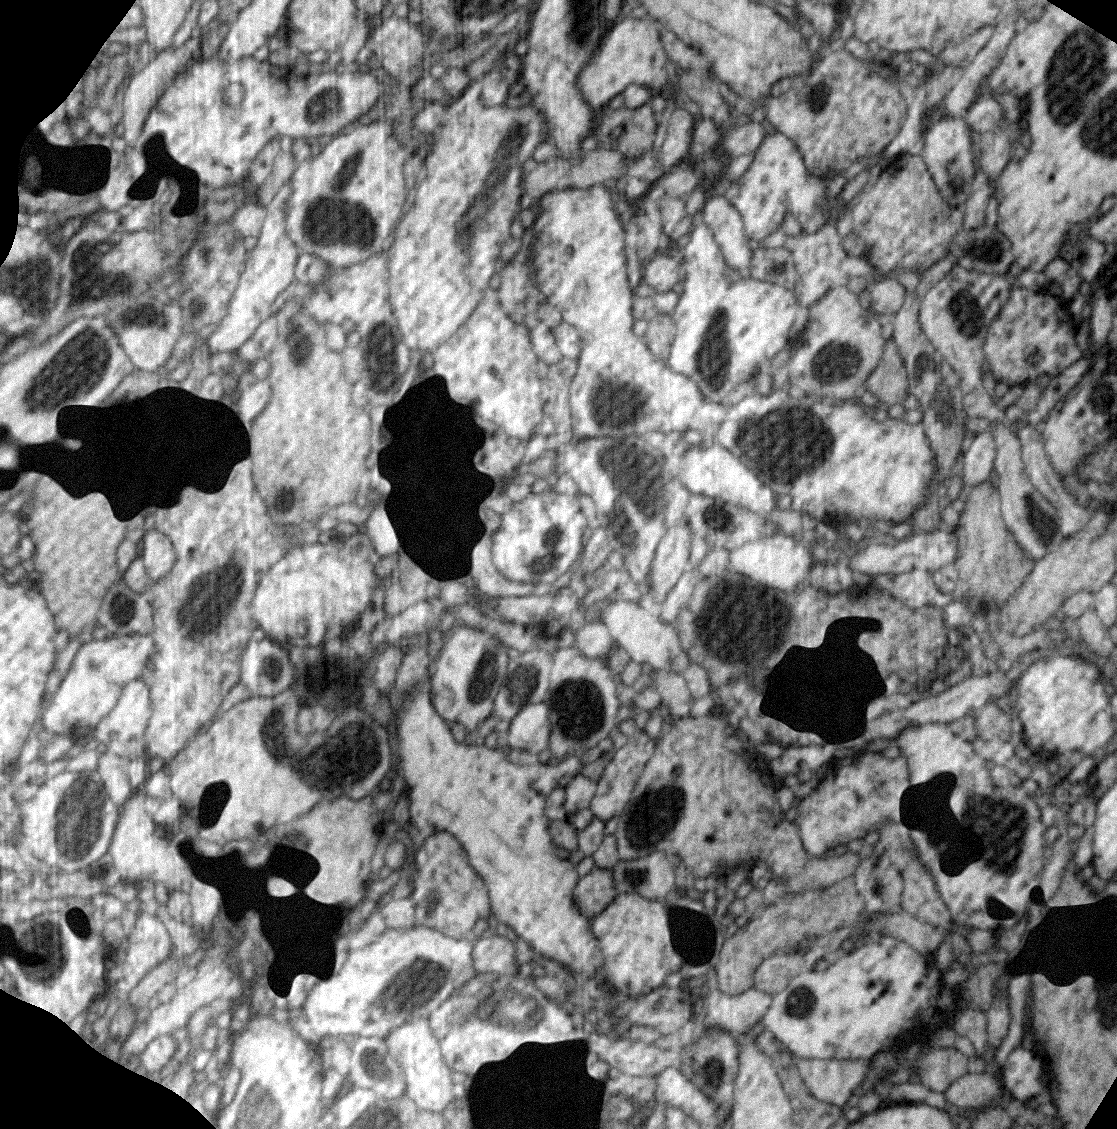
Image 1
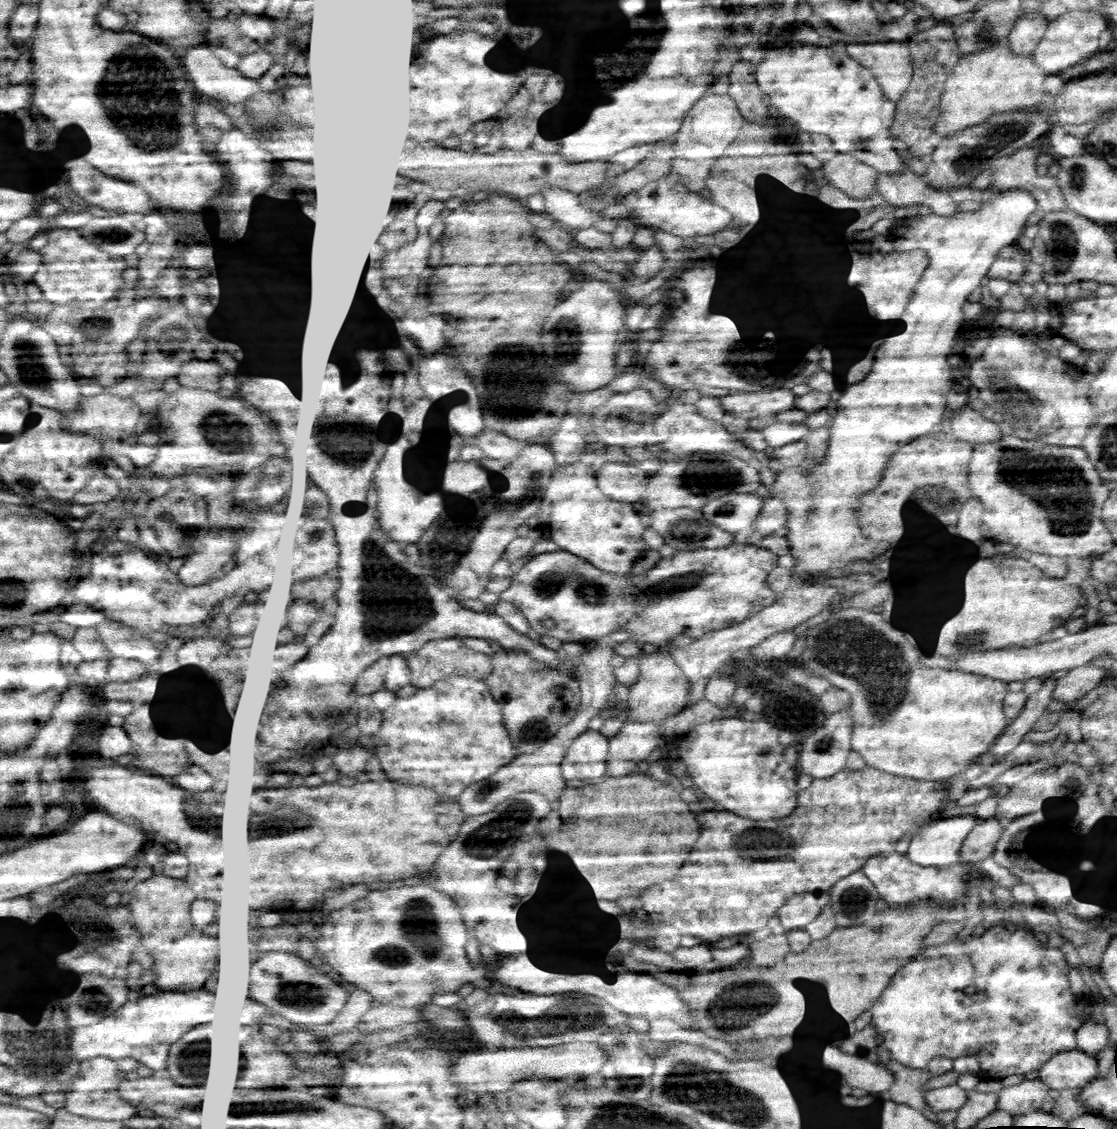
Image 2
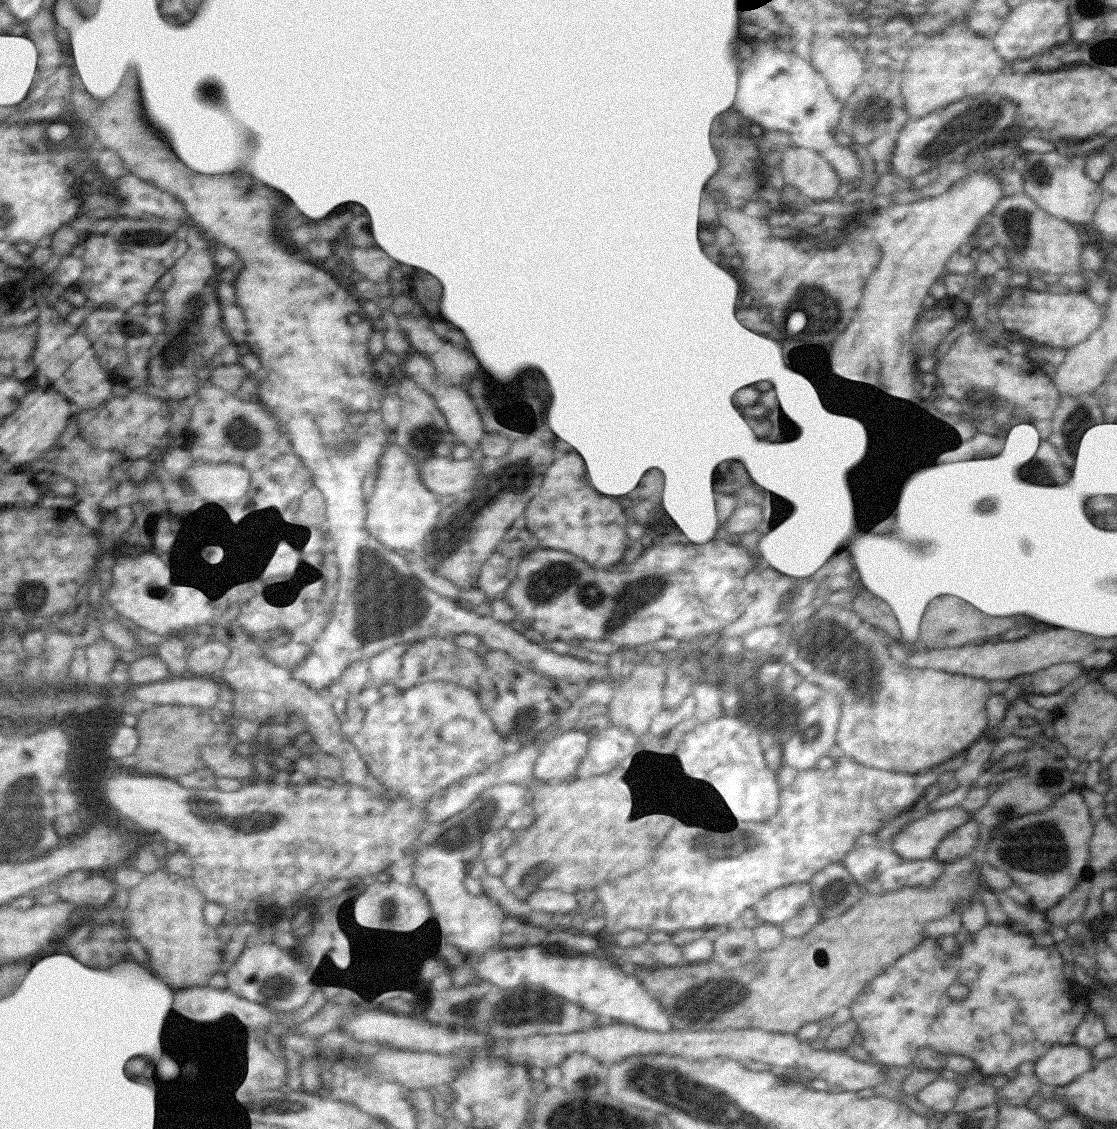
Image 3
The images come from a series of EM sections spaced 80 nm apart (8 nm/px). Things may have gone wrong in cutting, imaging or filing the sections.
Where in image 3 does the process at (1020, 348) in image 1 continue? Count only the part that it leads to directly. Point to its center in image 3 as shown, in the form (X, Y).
(113, 277)

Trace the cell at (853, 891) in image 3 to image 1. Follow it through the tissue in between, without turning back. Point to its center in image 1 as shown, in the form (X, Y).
(122, 612)

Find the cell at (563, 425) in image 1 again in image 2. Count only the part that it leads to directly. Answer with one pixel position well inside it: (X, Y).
(445, 657)

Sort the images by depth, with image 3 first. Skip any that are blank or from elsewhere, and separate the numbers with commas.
3, 2, 1

